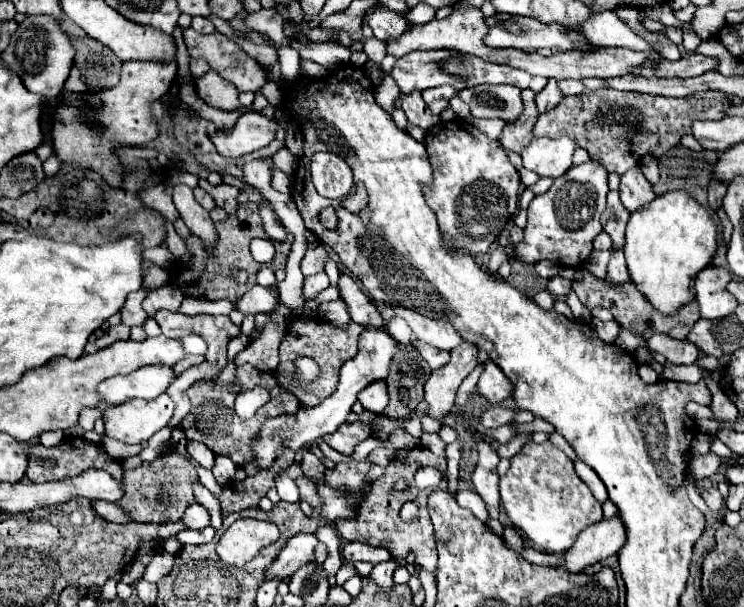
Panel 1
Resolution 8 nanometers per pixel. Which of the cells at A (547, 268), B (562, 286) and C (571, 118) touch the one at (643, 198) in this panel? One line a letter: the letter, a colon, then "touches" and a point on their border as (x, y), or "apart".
A: apart
B: apart
C: touches (630, 169)

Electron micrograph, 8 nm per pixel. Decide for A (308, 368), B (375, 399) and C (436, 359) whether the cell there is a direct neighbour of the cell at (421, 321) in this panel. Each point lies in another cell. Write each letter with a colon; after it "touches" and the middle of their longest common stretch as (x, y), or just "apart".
A: apart
B: apart
C: touches (431, 345)

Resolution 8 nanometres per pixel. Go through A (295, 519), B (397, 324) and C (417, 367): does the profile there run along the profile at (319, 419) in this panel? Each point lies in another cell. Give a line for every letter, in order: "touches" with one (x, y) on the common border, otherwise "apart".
A: apart
B: touches (392, 337)
C: touches (391, 362)

